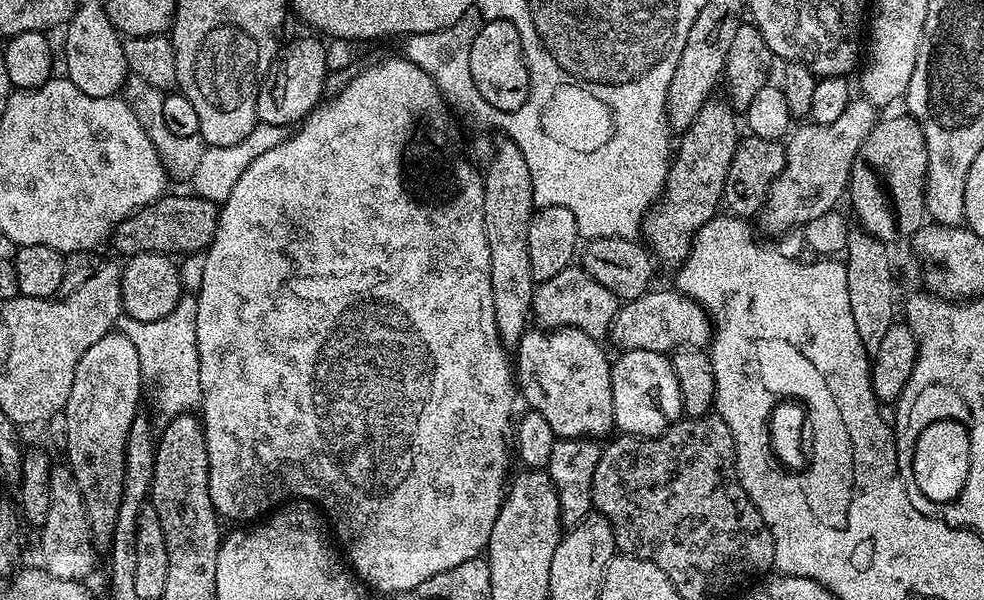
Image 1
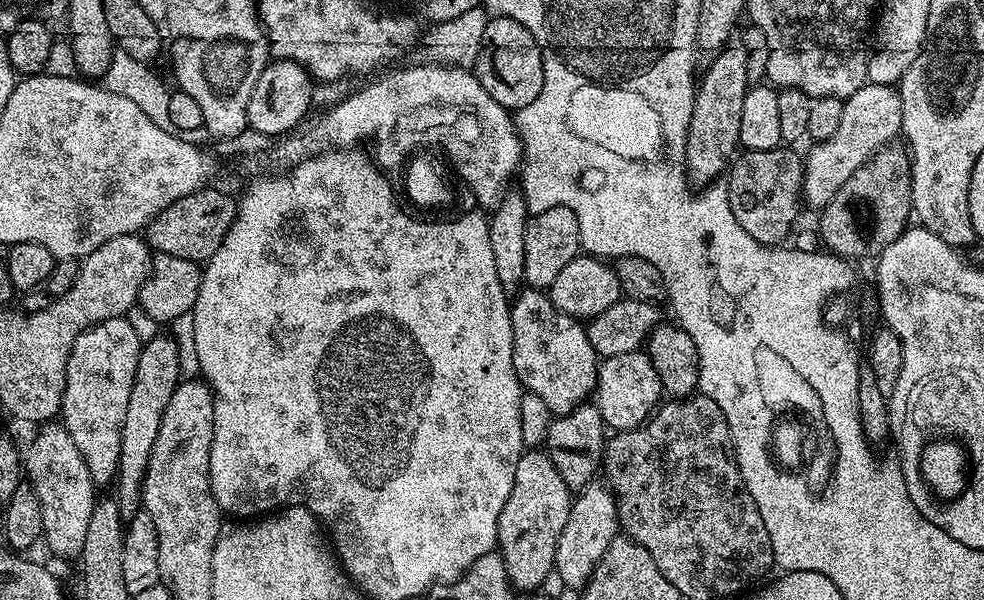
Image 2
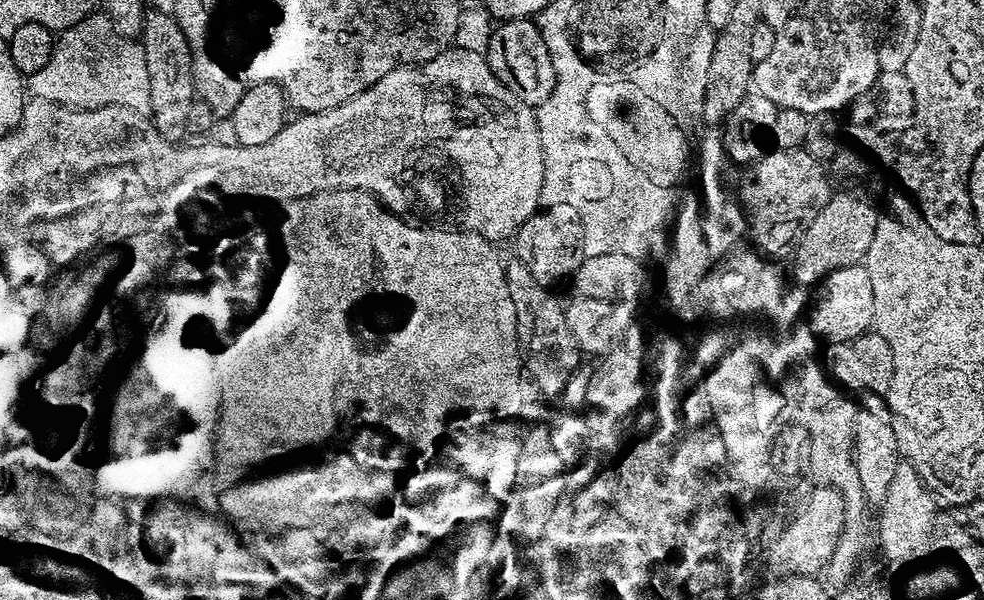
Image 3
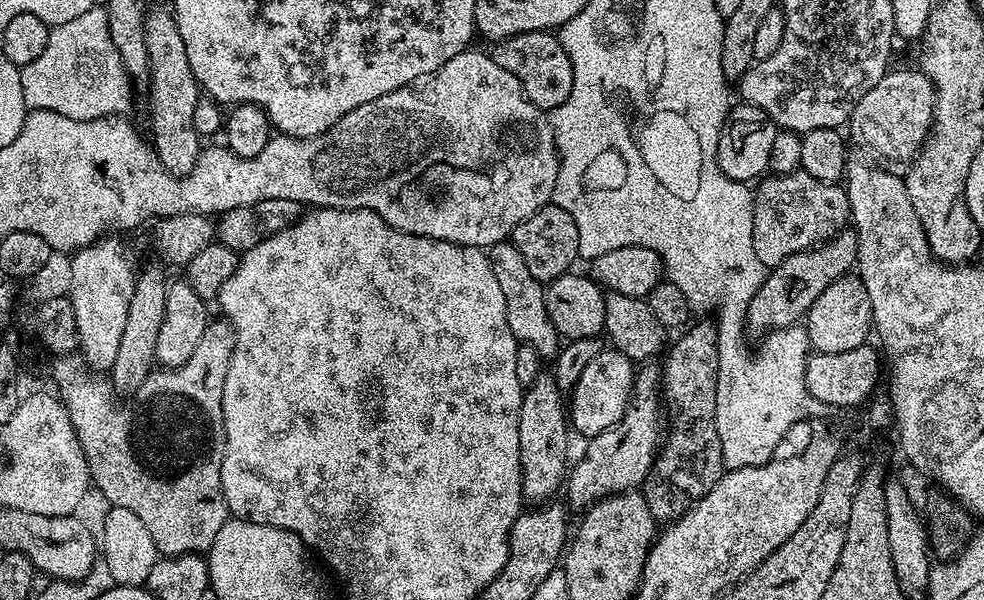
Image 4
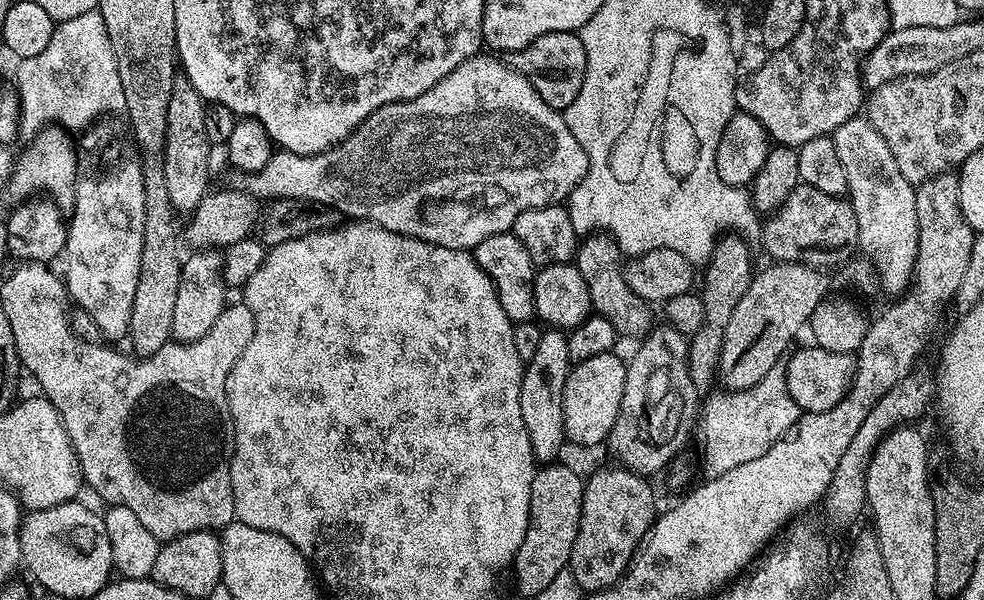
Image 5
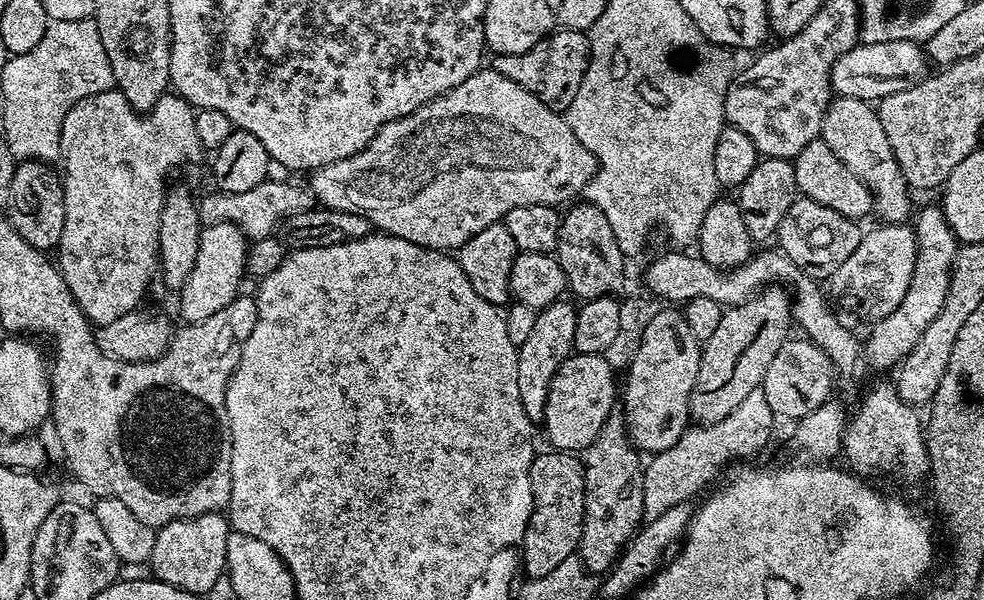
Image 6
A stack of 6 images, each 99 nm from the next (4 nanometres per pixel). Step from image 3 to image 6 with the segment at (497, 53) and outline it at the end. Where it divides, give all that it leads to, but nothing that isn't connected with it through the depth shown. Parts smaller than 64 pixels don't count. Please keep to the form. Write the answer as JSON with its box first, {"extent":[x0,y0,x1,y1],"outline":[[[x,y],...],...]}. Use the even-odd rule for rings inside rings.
{"extent":[494,31,589,114],"outline":[[[583,31],[551,32],[522,54],[496,56],[494,71],[510,78],[510,82],[516,82],[518,86],[530,90],[534,98],[538,98],[555,112],[564,114],[567,113],[570,102],[574,102],[578,86],[582,86],[582,78],[588,69],[589,51],[588,36]]]}

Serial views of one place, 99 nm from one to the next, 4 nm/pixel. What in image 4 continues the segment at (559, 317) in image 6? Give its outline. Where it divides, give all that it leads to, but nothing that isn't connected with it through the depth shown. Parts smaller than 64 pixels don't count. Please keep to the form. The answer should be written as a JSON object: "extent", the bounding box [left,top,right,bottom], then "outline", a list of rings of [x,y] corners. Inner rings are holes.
{"extent":[518,371,570,502],"outline":[[[541,371],[536,381],[524,388],[522,406],[518,414],[520,477],[525,501],[540,500],[539,502],[544,502],[555,497],[552,495],[559,488],[561,491],[566,480],[566,465],[569,463],[568,432],[570,433],[570,420],[566,415],[563,393],[558,390],[551,371]]]}

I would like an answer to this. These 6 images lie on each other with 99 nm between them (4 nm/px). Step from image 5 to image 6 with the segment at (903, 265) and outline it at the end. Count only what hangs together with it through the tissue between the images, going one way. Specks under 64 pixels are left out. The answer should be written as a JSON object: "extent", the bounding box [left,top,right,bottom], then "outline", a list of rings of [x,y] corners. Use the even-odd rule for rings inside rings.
{"extent":[819,96,913,224],"outline":[[[836,96],[824,115],[819,139],[824,140],[826,146],[838,154],[840,161],[872,191],[872,207],[877,221],[903,224],[908,220],[908,215],[913,215],[912,200],[908,197],[910,185],[894,158],[886,130],[882,130],[879,111],[869,101]]]}

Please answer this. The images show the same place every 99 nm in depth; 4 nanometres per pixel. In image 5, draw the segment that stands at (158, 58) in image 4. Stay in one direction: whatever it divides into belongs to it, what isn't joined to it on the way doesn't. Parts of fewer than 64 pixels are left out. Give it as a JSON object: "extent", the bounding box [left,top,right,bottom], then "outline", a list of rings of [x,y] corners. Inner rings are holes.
{"extent":[163,76,212,214],"outline":[[[183,76],[172,82],[169,105],[166,114],[166,142],[164,143],[163,169],[165,171],[166,192],[173,209],[182,214],[190,214],[196,209],[210,185],[210,151],[212,145],[206,138],[205,122],[206,104],[194,90],[191,82]]]}

